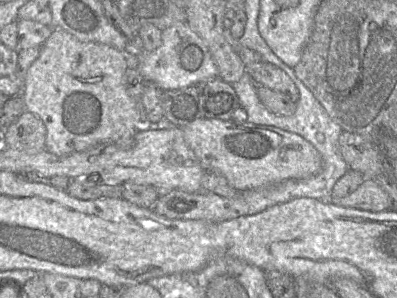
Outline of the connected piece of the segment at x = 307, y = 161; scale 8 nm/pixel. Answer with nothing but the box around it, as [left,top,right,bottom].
[182,118,322,192]

